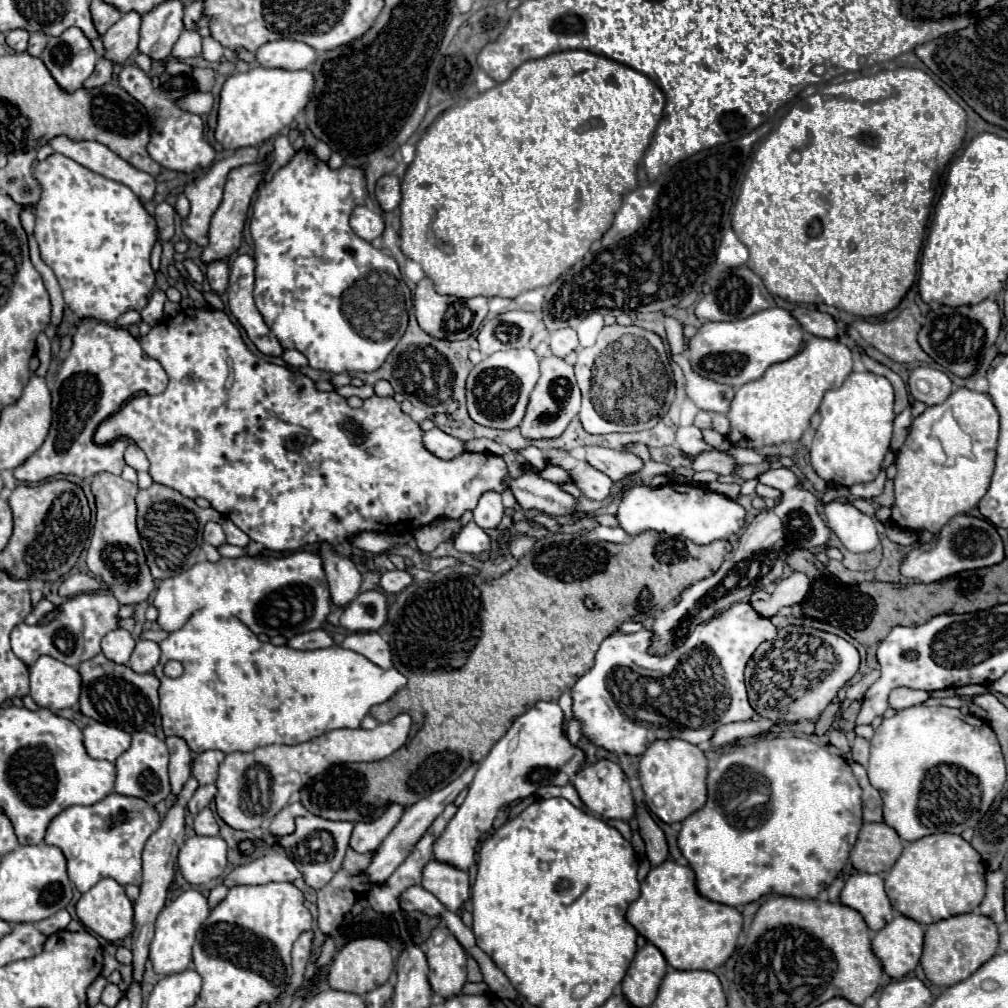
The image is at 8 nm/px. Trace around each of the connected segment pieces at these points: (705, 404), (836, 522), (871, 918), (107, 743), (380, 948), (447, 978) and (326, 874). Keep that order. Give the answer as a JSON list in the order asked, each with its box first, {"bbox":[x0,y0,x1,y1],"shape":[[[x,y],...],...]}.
[{"bbox":[679,358,735,412],"shape":[[[679,358],[679,364],[685,372],[685,392],[695,402],[697,408],[707,412],[727,412],[729,400],[733,400],[735,388],[717,384],[713,380],[705,380],[703,376],[697,376],[691,368],[687,358]]]},{"bbox":[823,502,879,552],"shape":[[[829,502],[823,506],[827,526],[837,534],[849,552],[871,552],[879,542],[875,522],[849,502]]]},{"bbox":[841,874,893,930],"shape":[[[853,874],[841,890],[841,902],[861,912],[871,930],[881,930],[893,920],[893,906],[885,894],[879,874]]]},{"bbox":[83,724,131,762],"shape":[[[89,724],[83,728],[85,748],[91,758],[115,762],[131,746],[131,736],[119,728],[107,724]]]},{"bbox":[329,938,393,996],"shape":[[[357,938],[357,940],[349,942],[347,946],[343,946],[335,954],[335,958],[331,962],[331,970],[329,970],[329,986],[335,990],[365,996],[373,988],[385,984],[389,980],[391,970],[393,970],[393,956],[391,956],[391,946],[385,940],[381,940],[381,938]]]},{"bbox":[427,926,467,998],"shape":[[[438,926],[427,940],[429,984],[443,998],[457,996],[467,978],[467,954],[447,927]]]},{"bbox":[265,816,351,888],"shape":[[[299,816],[295,818],[295,830],[287,836],[267,836],[265,842],[267,846],[279,844],[285,852],[287,858],[293,860],[293,864],[299,868],[299,872],[303,874],[305,884],[309,884],[311,888],[323,888],[337,872],[337,868],[341,868],[341,860],[345,858],[345,850],[351,838],[351,822],[333,822],[321,816]]]}]

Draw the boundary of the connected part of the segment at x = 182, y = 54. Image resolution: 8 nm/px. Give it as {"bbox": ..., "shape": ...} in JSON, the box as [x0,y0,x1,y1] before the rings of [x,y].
{"bbox":[173,30,201,60],"shape":[[[183,30],[173,46],[173,56],[179,60],[201,56],[201,36],[195,30]]]}

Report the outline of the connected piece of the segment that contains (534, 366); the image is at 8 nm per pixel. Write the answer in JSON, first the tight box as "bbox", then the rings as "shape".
{"bbox":[467,348,539,428],"shape":[[[531,348],[501,350],[473,366],[467,378],[467,410],[469,416],[489,428],[515,428],[525,416],[527,398],[539,378],[539,360]]]}

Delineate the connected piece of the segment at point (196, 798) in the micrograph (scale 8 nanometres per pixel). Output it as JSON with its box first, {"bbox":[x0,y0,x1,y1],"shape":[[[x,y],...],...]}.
{"bbox":[189,784,217,814],"shape":[[[205,784],[205,786],[199,786],[197,790],[195,790],[195,794],[193,794],[193,798],[189,800],[189,812],[191,814],[197,814],[197,812],[201,812],[201,808],[205,808],[205,806],[209,806],[209,802],[213,800],[213,796],[217,794],[217,788],[215,788],[215,784]]]}

